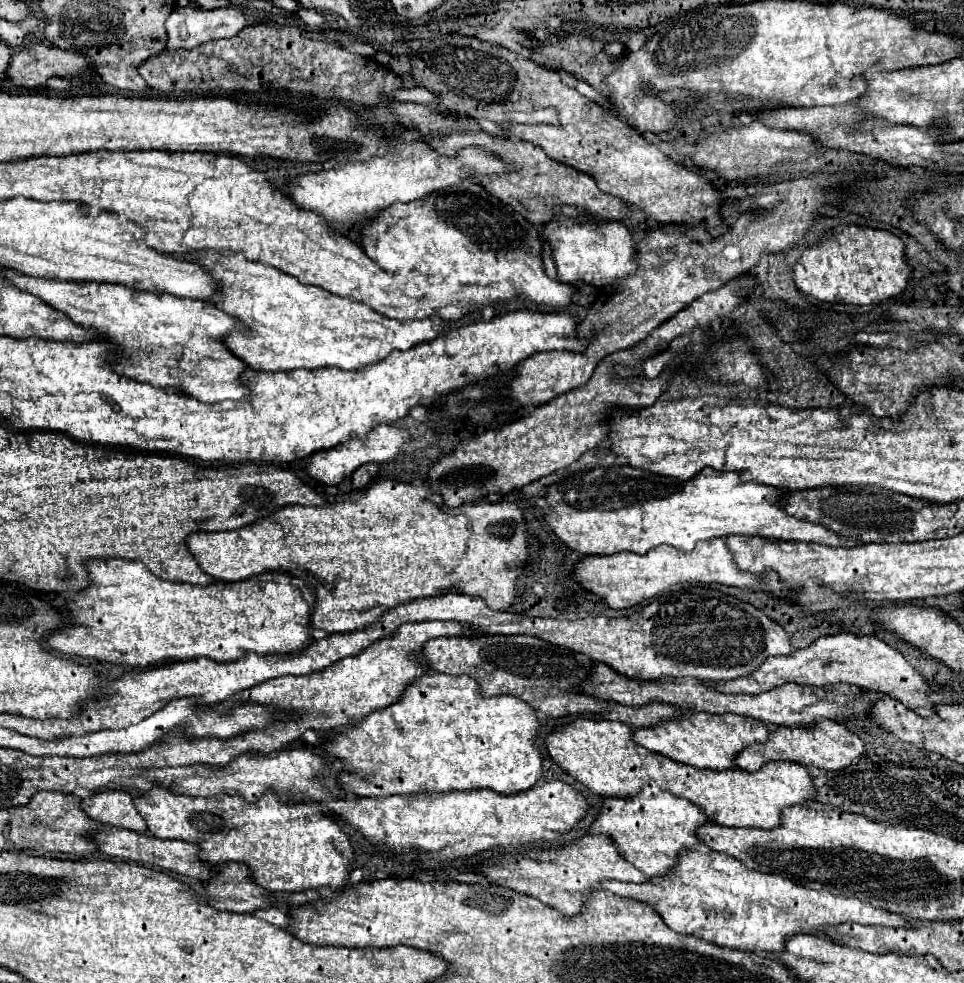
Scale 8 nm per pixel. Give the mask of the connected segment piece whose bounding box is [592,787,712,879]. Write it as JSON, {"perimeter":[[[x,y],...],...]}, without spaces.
{"perimeter":[[[646,787],[632,799],[604,799],[604,809],[592,825],[592,833],[604,833],[612,837],[618,849],[622,849],[620,853],[624,855],[624,859],[640,869],[648,879],[652,879],[670,873],[678,863],[680,851],[700,845],[696,829],[708,823],[712,821],[710,817],[706,817],[706,811],[692,801],[676,797],[662,789]]]}

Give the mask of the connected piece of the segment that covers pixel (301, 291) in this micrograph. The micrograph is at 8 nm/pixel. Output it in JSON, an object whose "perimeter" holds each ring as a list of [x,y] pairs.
{"perimeter":[[[206,251],[206,253],[194,253],[188,259],[196,261],[198,265],[214,273],[214,279],[220,285],[220,293],[214,295],[212,303],[218,309],[224,309],[228,315],[242,319],[250,327],[248,335],[242,335],[240,331],[228,335],[226,345],[254,371],[292,371],[292,369],[322,369],[322,367],[336,367],[342,371],[362,371],[364,367],[378,363],[380,359],[386,359],[390,351],[406,351],[418,343],[432,341],[434,337],[440,335],[440,327],[434,323],[434,319],[398,321],[384,317],[374,309],[366,307],[364,303],[342,299],[324,289],[304,285],[298,279],[280,273],[274,267],[248,261],[242,253],[220,255],[214,251]]]}

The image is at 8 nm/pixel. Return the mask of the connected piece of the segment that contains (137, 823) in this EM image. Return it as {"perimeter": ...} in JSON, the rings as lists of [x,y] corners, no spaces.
{"perimeter":[[[102,791],[86,797],[82,799],[82,809],[88,813],[88,817],[106,825],[148,833],[146,821],[134,807],[134,799],[124,791]]]}

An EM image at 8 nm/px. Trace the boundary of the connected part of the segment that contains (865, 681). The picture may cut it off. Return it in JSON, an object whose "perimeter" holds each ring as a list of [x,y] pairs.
{"perimeter":[[[838,633],[830,637],[820,637],[806,649],[798,649],[792,655],[786,657],[768,657],[752,675],[740,677],[734,681],[722,681],[716,683],[716,689],[722,693],[764,693],[770,689],[776,689],[786,683],[798,683],[798,685],[838,685],[838,683],[850,683],[858,685],[868,691],[886,693],[904,705],[910,705],[910,709],[918,707],[932,707],[932,689],[924,675],[920,675],[898,649],[892,649],[884,641],[880,641],[874,635],[854,635],[854,633]]]}

